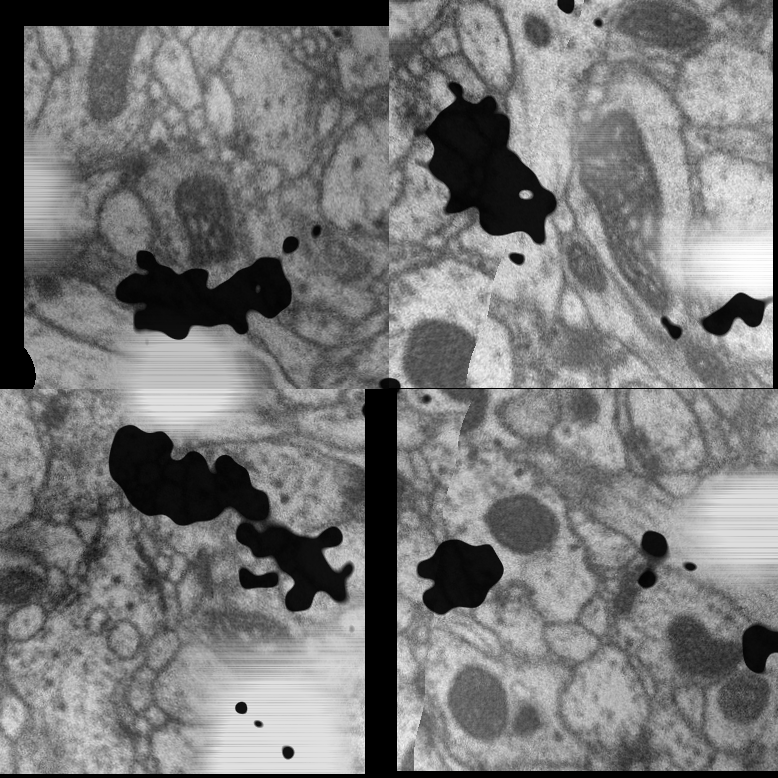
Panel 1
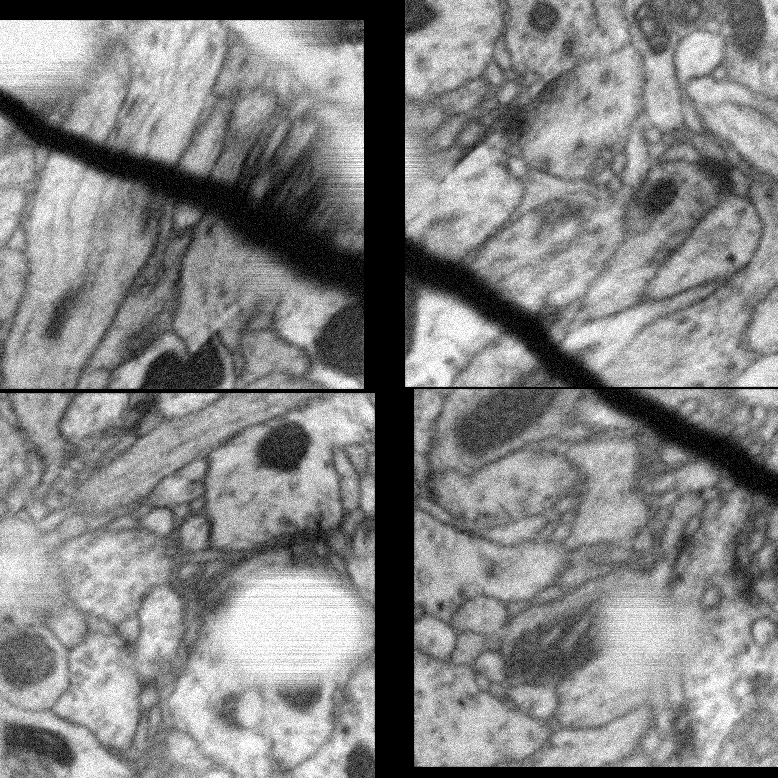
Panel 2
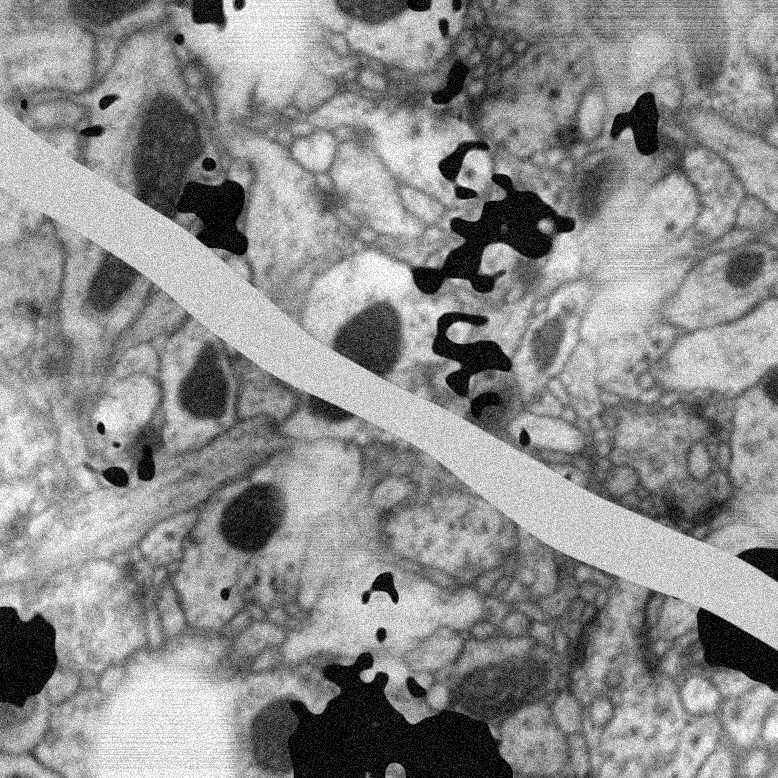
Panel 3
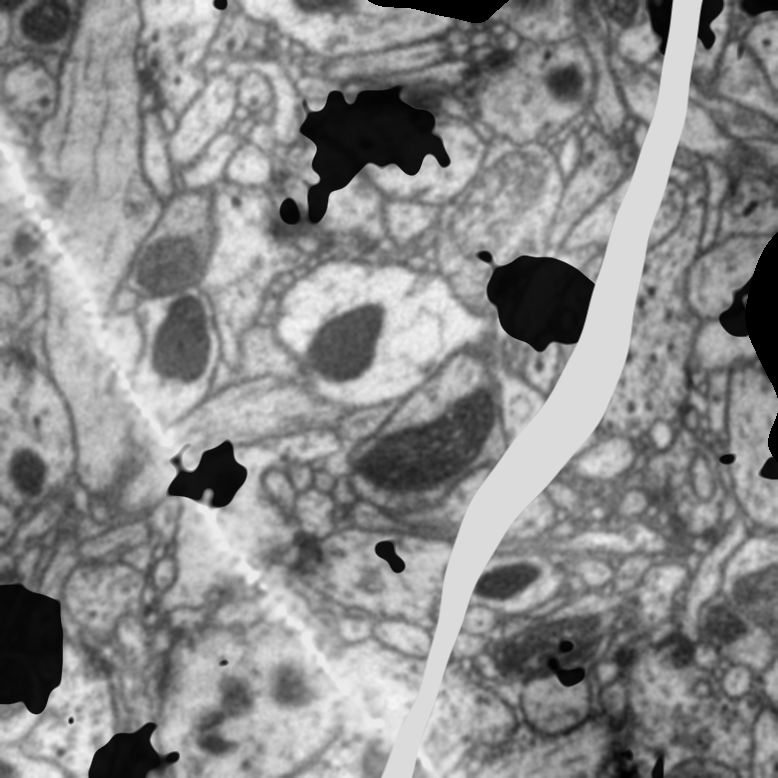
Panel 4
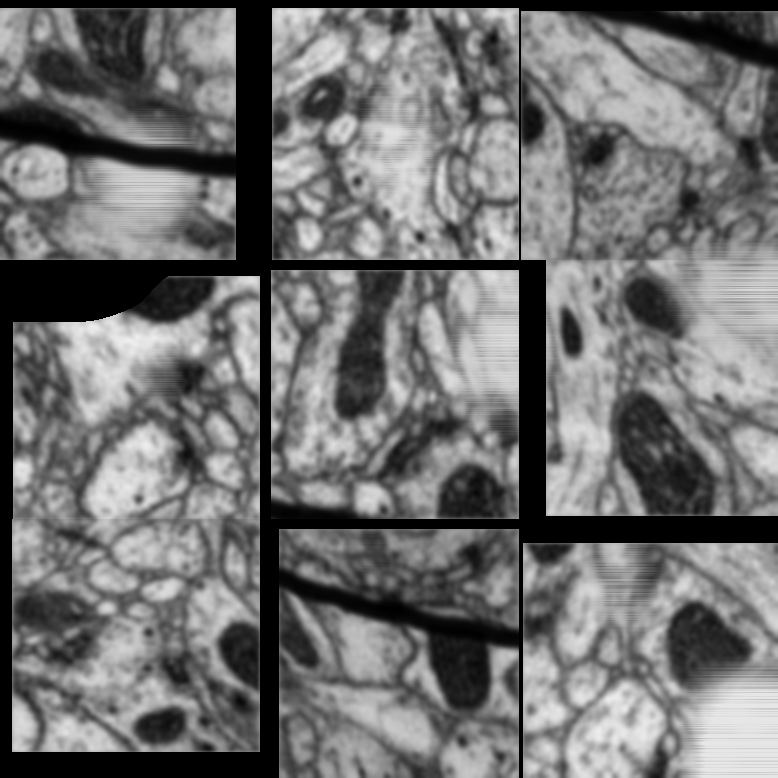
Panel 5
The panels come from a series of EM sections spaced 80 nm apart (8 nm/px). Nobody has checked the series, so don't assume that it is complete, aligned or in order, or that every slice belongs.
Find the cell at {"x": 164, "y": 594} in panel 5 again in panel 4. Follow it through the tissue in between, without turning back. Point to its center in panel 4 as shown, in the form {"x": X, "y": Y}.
{"x": 409, "y": 639}

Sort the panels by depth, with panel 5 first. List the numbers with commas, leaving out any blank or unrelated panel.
5, 1, 3, 2, 4

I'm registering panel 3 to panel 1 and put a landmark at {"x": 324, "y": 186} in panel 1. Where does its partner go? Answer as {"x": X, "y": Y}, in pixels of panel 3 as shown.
{"x": 487, "y": 167}

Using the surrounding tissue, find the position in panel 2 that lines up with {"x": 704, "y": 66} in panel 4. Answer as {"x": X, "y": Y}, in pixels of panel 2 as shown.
{"x": 757, "y": 63}

